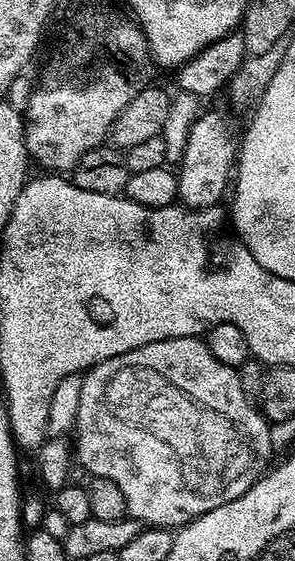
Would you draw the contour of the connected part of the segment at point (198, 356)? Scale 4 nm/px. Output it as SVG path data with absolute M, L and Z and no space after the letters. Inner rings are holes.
M203 338L167 339L166 341L154 341L150 345L142 345L118 357L110 357L106 361L97 363L83 376L74 428L74 436L76 435L74 455L75 458L76 455L80 458L80 463L89 471L89 476L109 479L114 481L114 485L118 485L118 489L122 489L122 497L126 497L128 515L131 518L139 519L141 524L150 527L179 529L190 520L210 513L210 509L218 509L218 505L227 503L229 499L237 499L248 494L249 489L256 486L256 482L269 470L268 462L272 459L271 430L273 431L273 428L265 419L264 412L244 391L237 368L222 365L222 361L218 361L218 357L210 353L208 344Z

